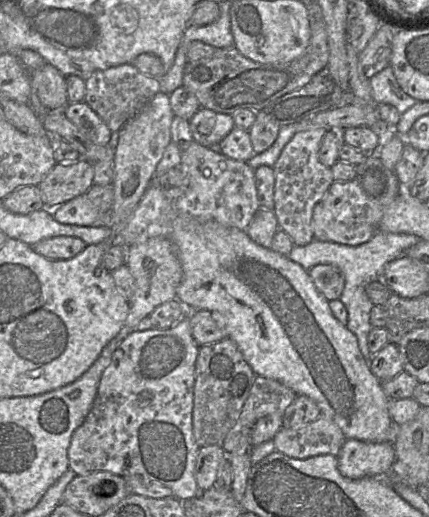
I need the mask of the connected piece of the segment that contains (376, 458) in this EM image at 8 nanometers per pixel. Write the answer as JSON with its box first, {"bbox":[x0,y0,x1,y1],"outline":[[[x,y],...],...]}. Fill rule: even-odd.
{"bbox":[336,439,395,477],"outline":[[[346,439],[336,458],[338,470],[344,477],[383,477],[395,462],[395,450],[391,442],[370,443]]]}

